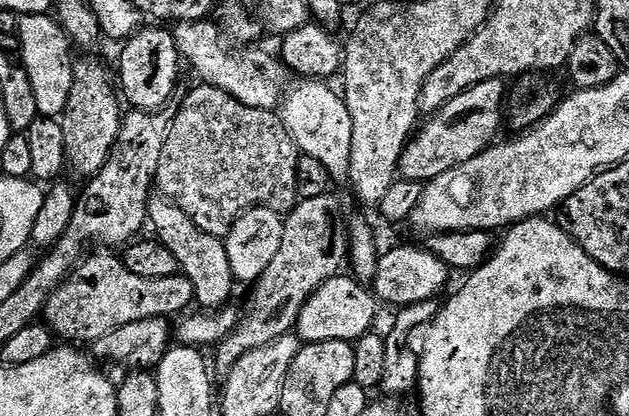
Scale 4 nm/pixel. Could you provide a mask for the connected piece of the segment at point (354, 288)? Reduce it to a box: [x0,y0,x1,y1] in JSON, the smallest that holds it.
[295,274,379,344]

